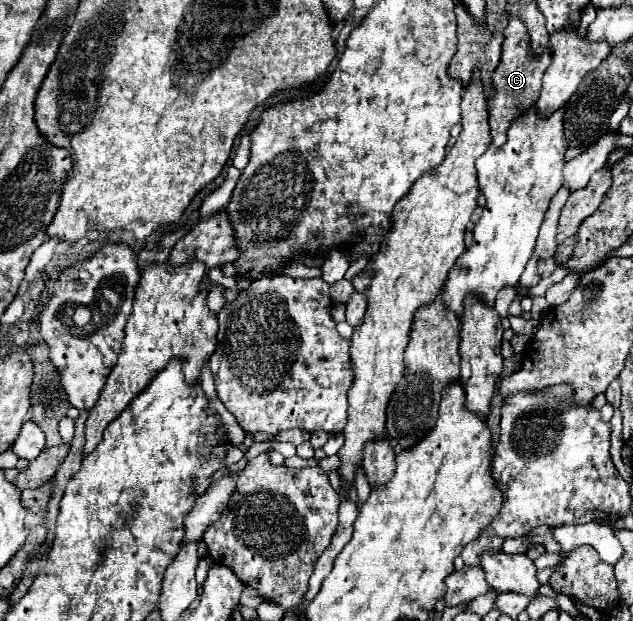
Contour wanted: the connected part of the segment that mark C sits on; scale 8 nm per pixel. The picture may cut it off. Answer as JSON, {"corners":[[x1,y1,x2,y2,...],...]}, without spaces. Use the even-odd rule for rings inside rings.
{"corners":[[510,17,508,25,504,29,502,57,492,75,494,85,492,85,492,95,488,101,494,147,502,147,502,143,506,143,506,131,508,131,510,123,514,121,514,117,520,115,520,111,528,109,538,99,540,89,542,89,542,75,552,61,550,49,544,49,544,55,540,55,540,59,532,59,532,51,528,51,528,39,530,39,530,35,528,35,524,23,520,23,520,19,516,19,516,17]]}

